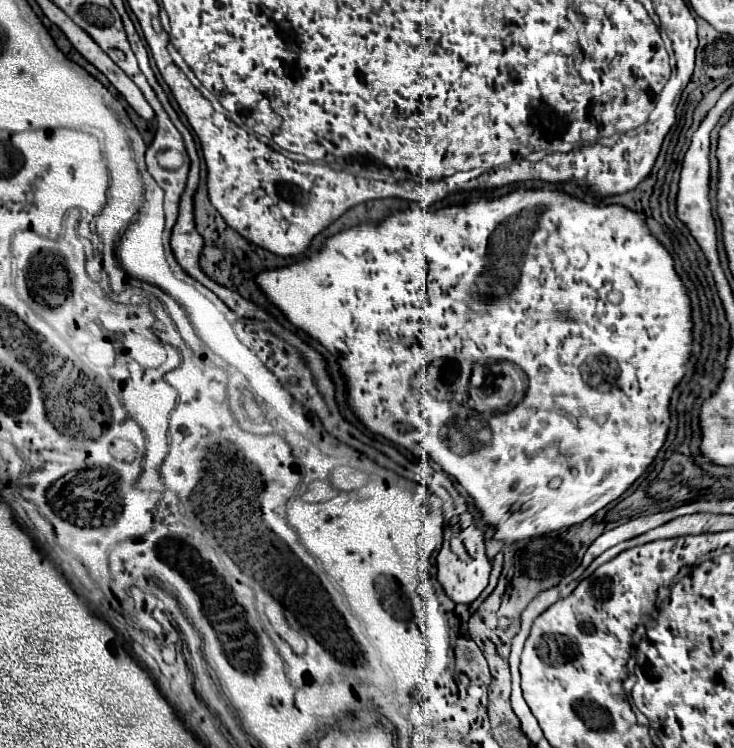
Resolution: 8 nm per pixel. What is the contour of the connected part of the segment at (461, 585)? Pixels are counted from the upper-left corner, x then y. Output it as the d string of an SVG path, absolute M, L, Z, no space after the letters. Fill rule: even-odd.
M481 534L481 542L473 542L471 544L471 552L467 550L469 560L461 560L453 550L449 542L443 542L441 552L437 554L437 580L443 586L445 594L453 600L453 602L461 602L461 604L471 604L487 586L489 582L489 572L491 572L491 564L489 558L485 554L485 540Z

